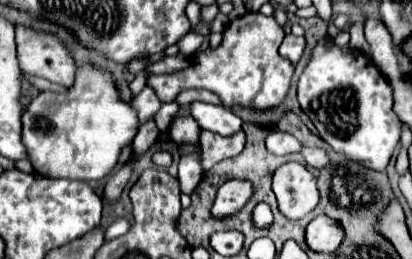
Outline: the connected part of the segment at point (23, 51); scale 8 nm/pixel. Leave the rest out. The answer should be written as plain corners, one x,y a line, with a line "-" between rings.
23,26
17,32
17,58
25,74
47,78
63,88
69,88
75,80
75,64
67,48
47,32
35,32

